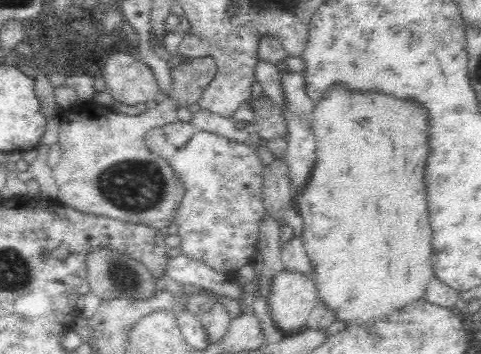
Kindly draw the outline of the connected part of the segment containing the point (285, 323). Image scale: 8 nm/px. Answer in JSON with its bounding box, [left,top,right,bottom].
[266,271,319,334]

